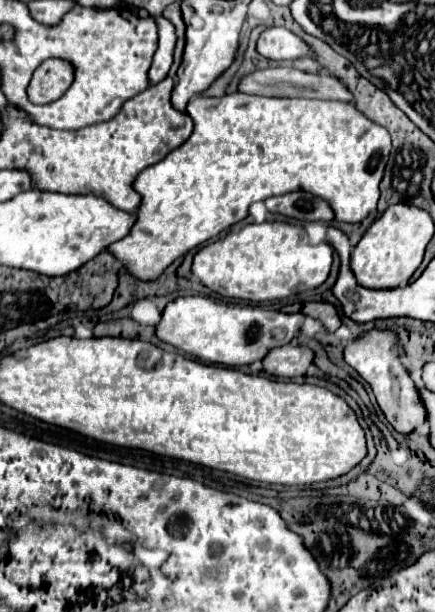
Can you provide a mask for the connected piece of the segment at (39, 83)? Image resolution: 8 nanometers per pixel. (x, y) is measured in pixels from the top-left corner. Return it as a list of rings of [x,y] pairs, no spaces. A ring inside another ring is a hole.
[[[45,60],[33,74],[27,88],[29,101],[47,104],[57,100],[73,82],[73,66],[65,60]],[[43,98],[43,101],[42,101]]]

